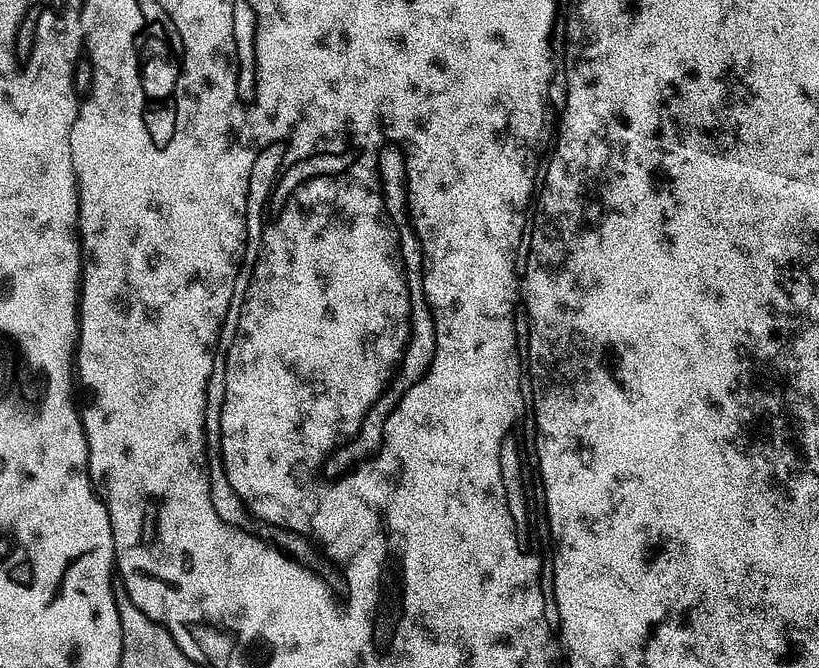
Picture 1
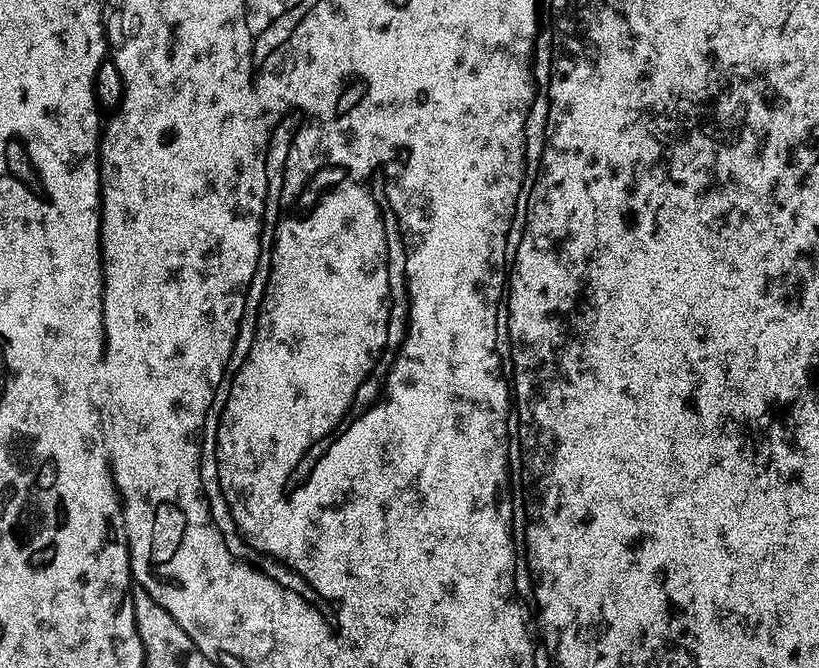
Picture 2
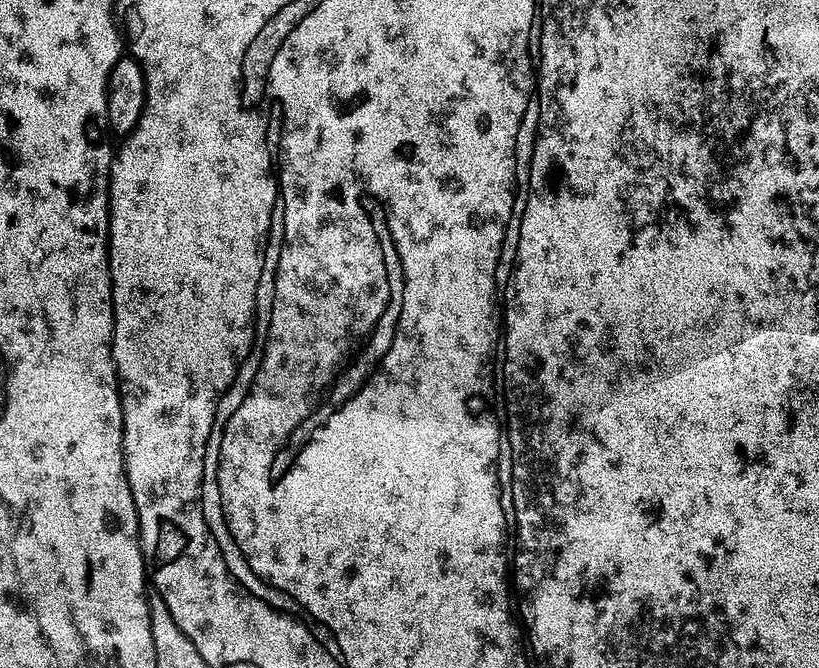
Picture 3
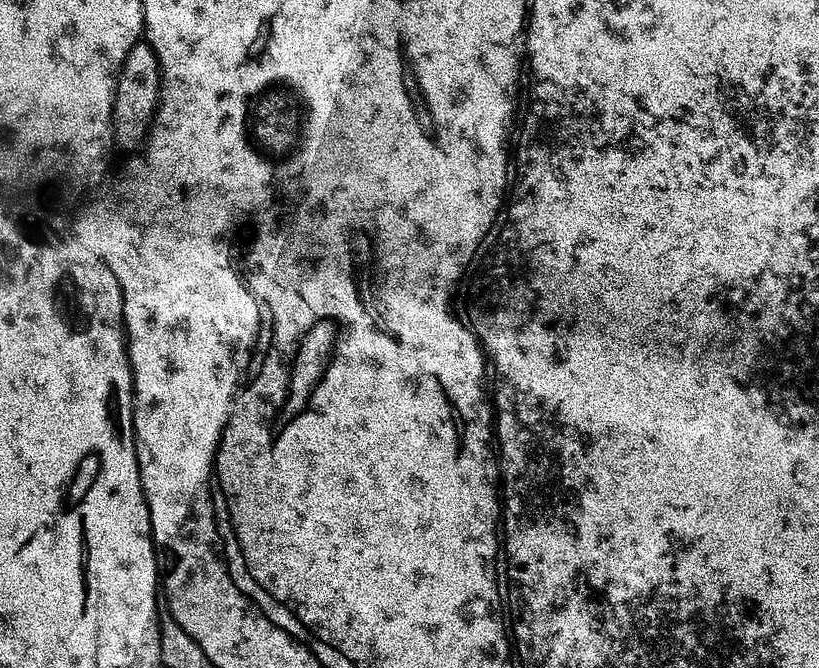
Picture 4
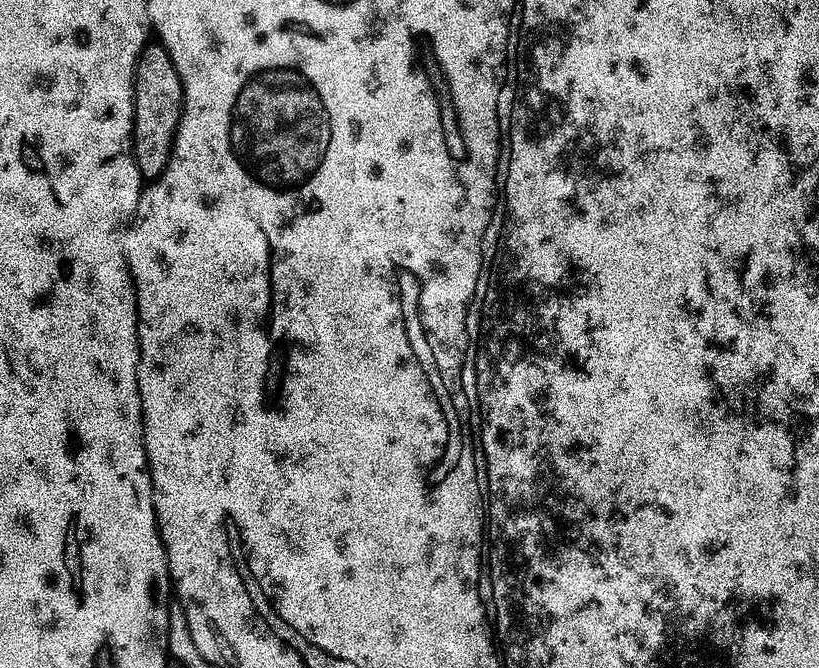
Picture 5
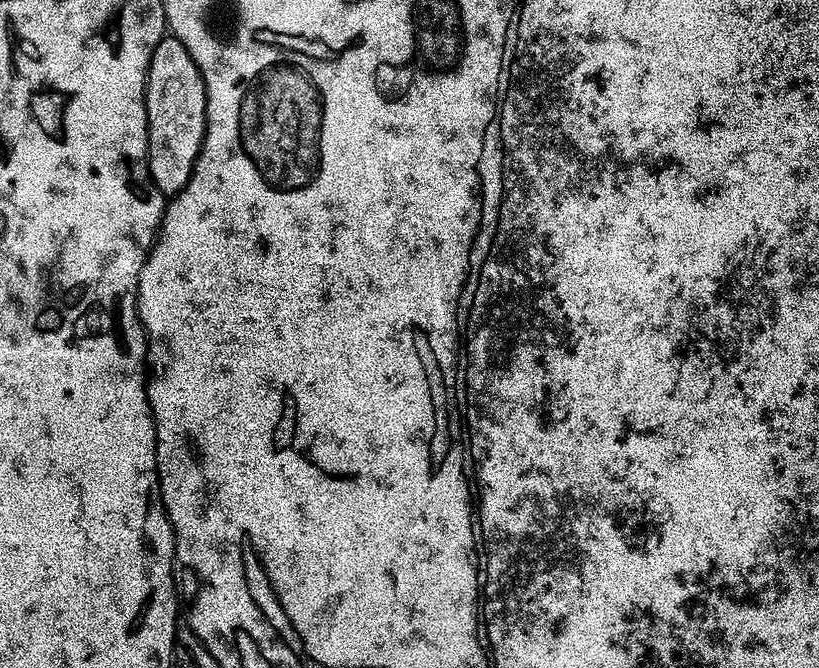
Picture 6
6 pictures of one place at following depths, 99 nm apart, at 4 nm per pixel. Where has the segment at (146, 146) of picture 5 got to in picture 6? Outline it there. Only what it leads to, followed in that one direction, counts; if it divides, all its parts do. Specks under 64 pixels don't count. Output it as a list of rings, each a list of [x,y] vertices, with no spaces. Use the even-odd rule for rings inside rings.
[[[165,35],[154,50],[144,101],[148,115],[150,182],[165,198],[171,198],[186,190],[196,165],[193,157],[204,149],[208,129],[208,91],[202,70],[198,70],[190,50],[186,50],[174,35]]]

